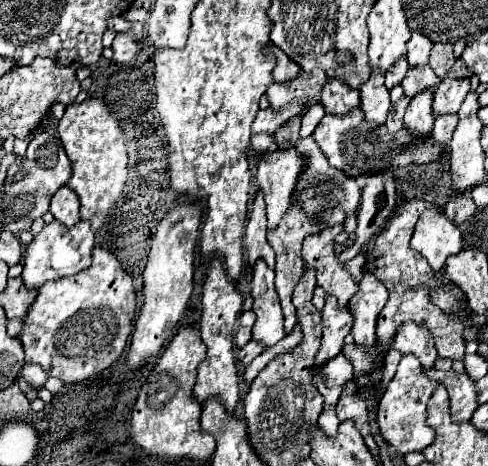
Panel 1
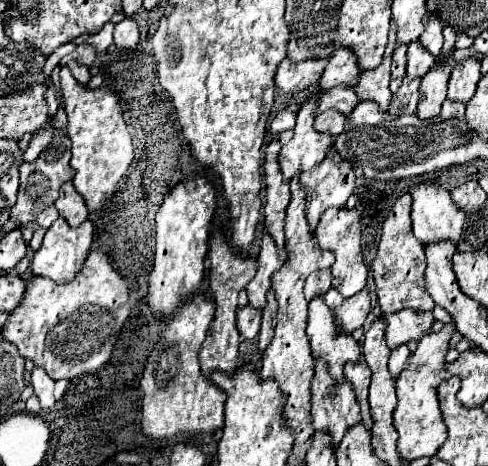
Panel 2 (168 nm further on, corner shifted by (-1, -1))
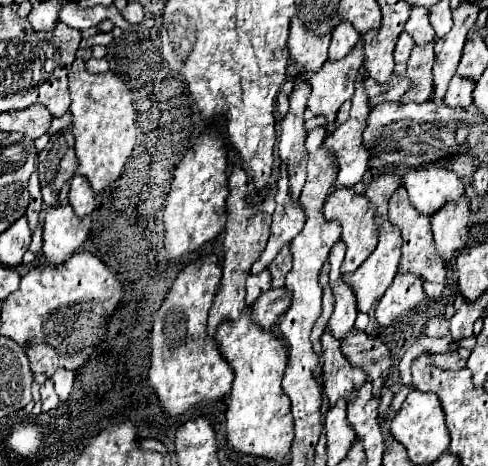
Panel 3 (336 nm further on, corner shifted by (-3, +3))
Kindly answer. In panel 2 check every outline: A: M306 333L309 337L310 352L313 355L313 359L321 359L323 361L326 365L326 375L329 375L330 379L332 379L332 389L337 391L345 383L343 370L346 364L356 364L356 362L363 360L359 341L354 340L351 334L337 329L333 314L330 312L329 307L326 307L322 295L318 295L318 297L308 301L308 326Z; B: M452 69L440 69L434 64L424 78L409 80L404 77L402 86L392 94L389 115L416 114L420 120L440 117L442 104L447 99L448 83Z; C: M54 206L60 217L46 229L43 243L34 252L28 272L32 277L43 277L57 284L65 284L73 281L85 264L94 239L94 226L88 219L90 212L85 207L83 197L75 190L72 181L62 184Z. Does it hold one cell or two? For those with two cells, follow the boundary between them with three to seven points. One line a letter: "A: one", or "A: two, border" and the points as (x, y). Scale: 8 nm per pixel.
A: one
B: two, border (420, 79), (418, 96), (415, 112)
C: two, border (60, 217), (73, 227), (87, 219)

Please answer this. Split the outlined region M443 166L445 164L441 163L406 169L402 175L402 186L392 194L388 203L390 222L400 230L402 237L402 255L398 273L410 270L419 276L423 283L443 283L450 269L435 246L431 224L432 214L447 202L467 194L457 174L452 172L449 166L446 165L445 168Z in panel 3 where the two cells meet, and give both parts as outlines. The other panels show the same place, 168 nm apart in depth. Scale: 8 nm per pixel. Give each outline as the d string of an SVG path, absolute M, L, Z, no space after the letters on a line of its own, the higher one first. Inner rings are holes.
M445 164L409 168L402 175L402 185L407 189L409 201L421 214L432 216L447 202L457 200L467 190L457 174Z
M403 185L399 186L389 200L388 216L390 216L391 224L400 230L402 237L402 255L398 273L410 270L419 276L423 283L443 283L450 266L445 263L445 259L436 249L431 224L432 216L421 214L417 208L413 207L409 201L407 189Z

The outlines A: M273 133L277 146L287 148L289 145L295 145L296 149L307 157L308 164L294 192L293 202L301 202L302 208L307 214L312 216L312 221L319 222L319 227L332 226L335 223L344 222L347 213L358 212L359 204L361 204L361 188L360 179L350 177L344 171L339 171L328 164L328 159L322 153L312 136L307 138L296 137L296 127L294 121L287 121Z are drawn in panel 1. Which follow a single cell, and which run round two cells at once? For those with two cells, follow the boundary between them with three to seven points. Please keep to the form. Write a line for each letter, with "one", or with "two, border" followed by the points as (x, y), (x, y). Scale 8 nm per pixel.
A: one

